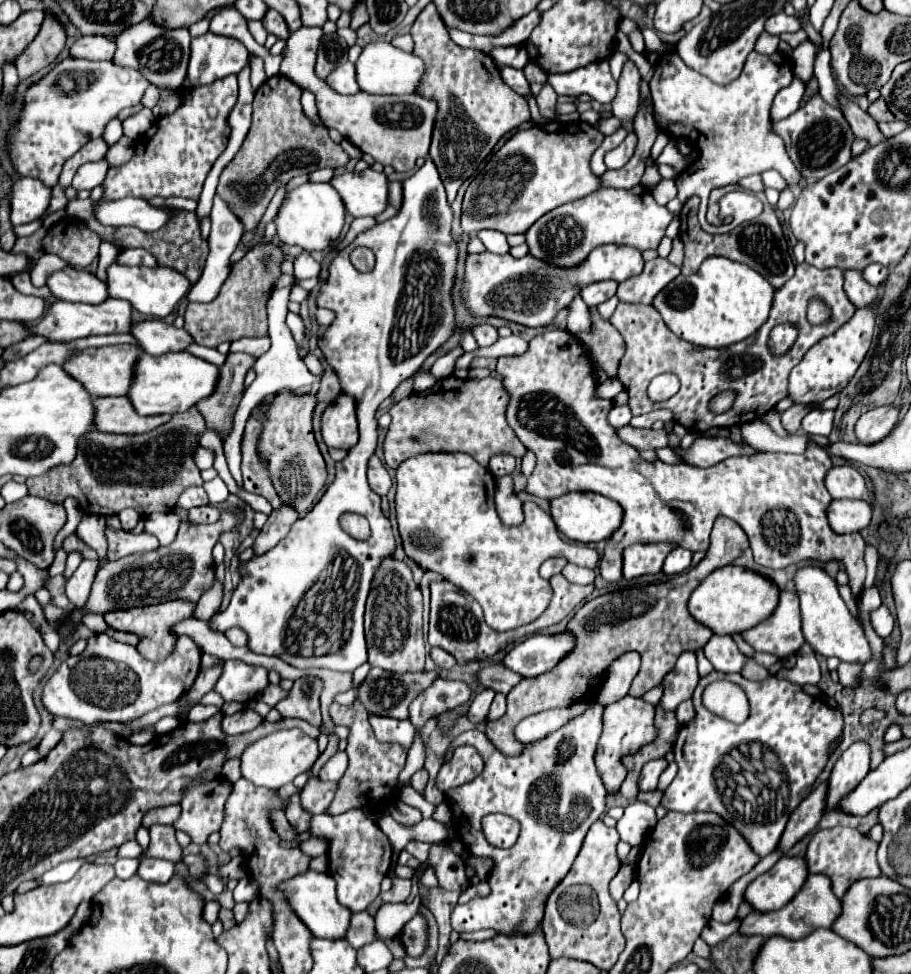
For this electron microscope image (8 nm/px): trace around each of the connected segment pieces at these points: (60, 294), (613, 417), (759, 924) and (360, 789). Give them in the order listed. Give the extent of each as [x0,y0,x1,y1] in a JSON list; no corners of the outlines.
[[47,268,109,304],[609,404,633,428],[739,874,843,940],[327,699,407,814]]

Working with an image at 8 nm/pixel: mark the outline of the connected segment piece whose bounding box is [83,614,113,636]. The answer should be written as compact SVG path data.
M87 614L87 616L83 618L83 624L85 624L87 628L91 628L93 632L97 632L97 634L101 634L101 632L103 632L103 634L109 634L109 636L113 634L111 628L101 620L99 614Z

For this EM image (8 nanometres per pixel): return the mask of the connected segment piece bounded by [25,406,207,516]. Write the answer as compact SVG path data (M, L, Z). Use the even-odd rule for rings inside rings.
M193 406L193 410L185 414L173 414L165 426L137 436L91 430L81 438L77 458L69 466L57 466L57 470L49 470L49 474L27 478L25 484L29 494L47 498L55 504L63 504L67 496L73 496L87 514L113 516L125 508L133 508L141 516L171 512L185 488L203 484L193 456L205 428L201 412Z

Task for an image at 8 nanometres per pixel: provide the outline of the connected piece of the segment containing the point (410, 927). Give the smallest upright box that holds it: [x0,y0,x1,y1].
[397,914,429,958]

